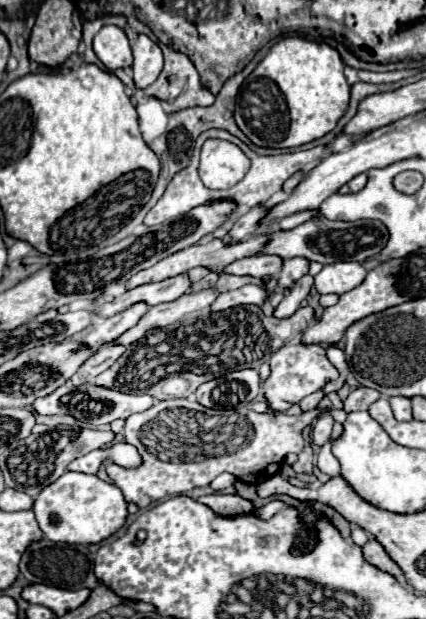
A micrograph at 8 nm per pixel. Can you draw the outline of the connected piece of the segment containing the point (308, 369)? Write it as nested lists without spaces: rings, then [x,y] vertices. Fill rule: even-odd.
[[[289,343],[271,355],[271,377],[263,383],[267,403],[273,411],[287,411],[291,405],[299,403],[303,397],[319,391],[325,383],[335,381],[339,371],[327,359],[325,349],[321,345],[307,345],[307,343]]]

